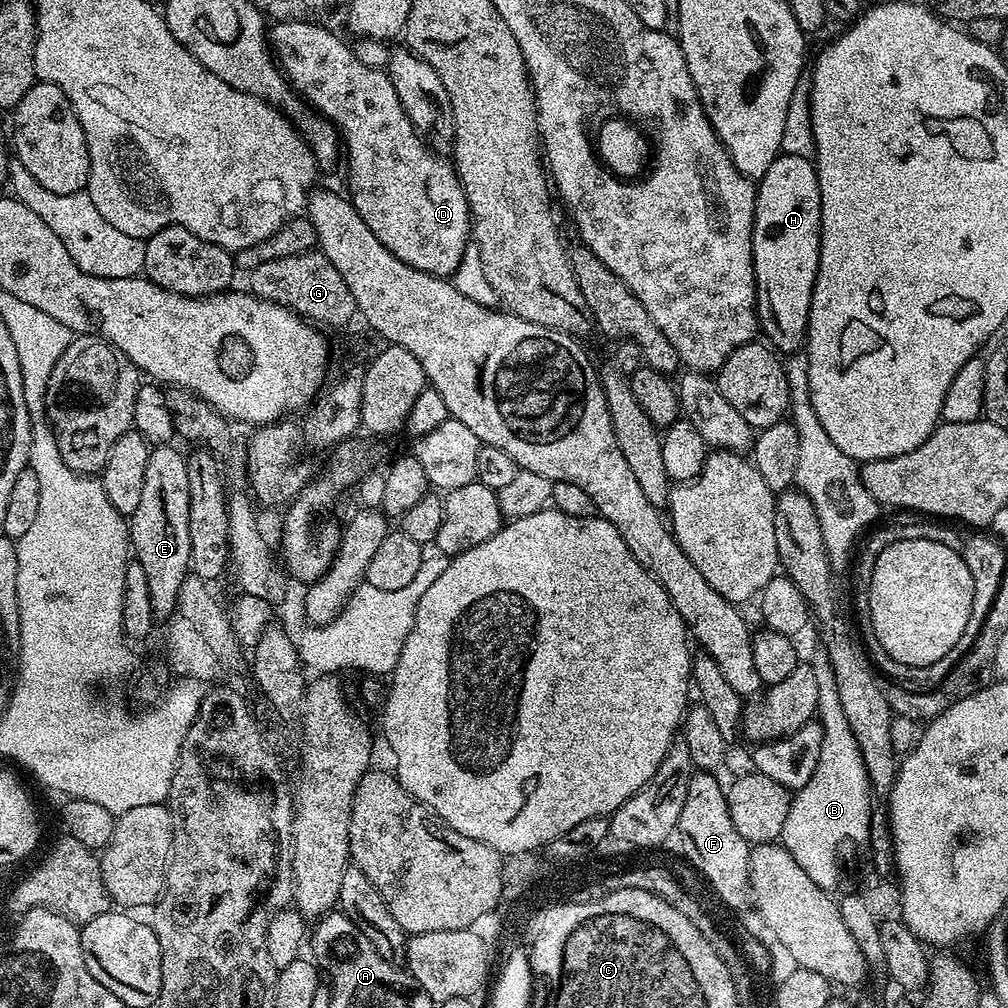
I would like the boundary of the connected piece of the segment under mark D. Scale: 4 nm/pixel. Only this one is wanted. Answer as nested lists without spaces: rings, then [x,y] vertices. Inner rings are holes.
[[[279,21],[267,29],[267,34],[273,57],[288,83],[335,126],[346,160],[348,156],[347,195],[358,214],[362,214],[362,222],[370,226],[374,238],[378,238],[378,242],[382,242],[394,258],[402,258],[406,266],[414,266],[414,270],[422,270],[431,276],[452,278],[472,235],[472,215],[460,177],[447,159],[444,161],[431,152],[433,149],[426,143],[425,137],[416,131],[402,110],[402,102],[398,102],[398,94],[394,94],[387,71],[362,66],[351,47],[347,43],[344,45],[332,30],[310,21]]]

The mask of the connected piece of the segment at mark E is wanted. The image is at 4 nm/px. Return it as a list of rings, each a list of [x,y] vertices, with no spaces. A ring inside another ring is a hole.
[[[156,446],[148,453],[146,479],[138,510],[130,517],[130,552],[146,570],[150,606],[158,618],[177,611],[178,590],[190,575],[190,474],[185,453],[176,446]]]

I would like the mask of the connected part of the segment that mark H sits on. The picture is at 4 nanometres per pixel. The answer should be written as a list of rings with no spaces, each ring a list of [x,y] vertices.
[[[798,154],[779,155],[774,162],[770,162],[770,170],[761,176],[756,184],[756,205],[754,206],[754,226],[752,227],[752,257],[754,258],[754,278],[756,279],[756,319],[761,333],[764,332],[767,343],[773,349],[784,354],[792,354],[796,348],[805,343],[808,330],[808,315],[810,314],[810,302],[814,294],[814,282],[818,274],[818,262],[820,261],[820,219],[822,218],[822,198],[820,197],[820,187],[818,186],[818,174],[816,166],[812,160],[802,158]]]

